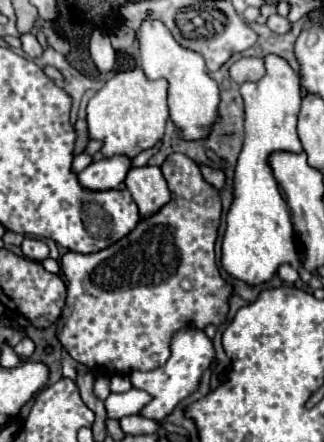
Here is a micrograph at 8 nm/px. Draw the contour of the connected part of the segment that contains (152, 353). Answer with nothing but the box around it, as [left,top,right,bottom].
[58,154,232,400]

